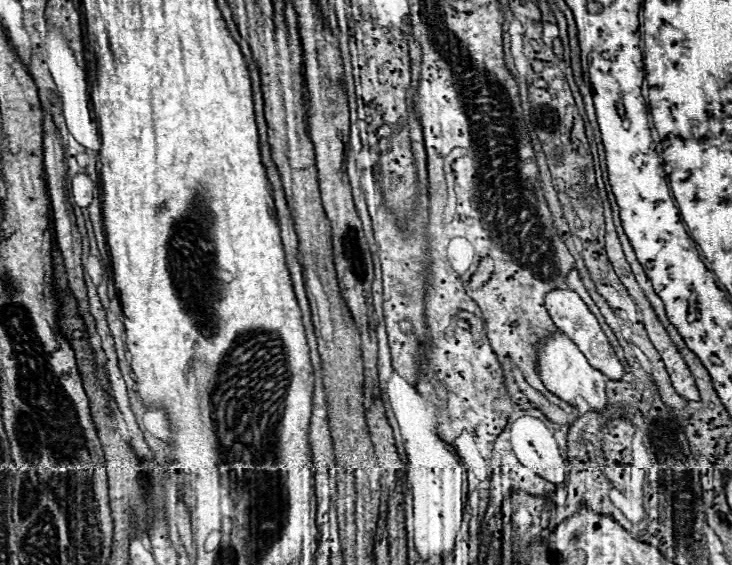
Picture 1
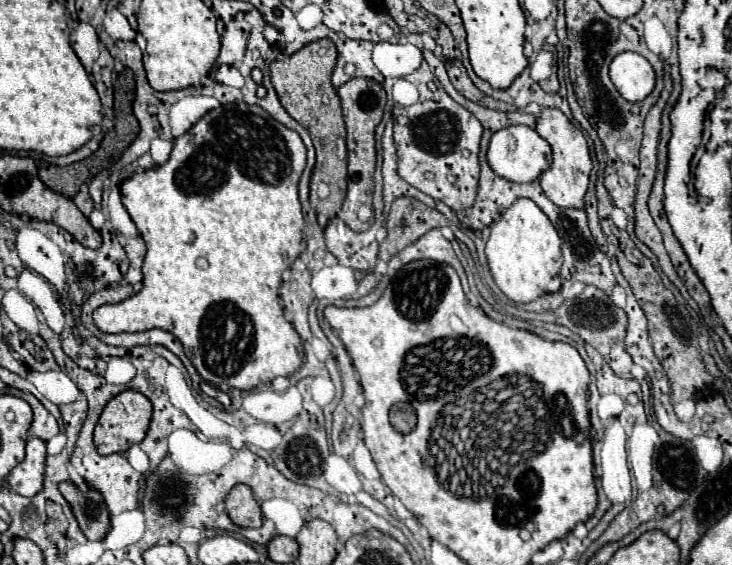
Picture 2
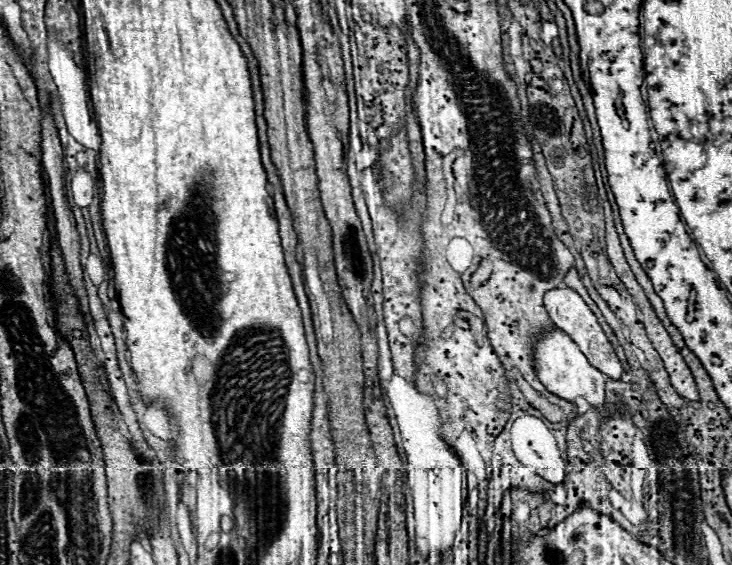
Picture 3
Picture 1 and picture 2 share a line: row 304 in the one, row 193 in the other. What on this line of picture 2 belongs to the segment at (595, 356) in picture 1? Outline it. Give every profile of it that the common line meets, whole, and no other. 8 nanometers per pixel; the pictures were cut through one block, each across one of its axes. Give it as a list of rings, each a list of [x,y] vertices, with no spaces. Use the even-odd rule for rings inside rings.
[[[544,108],[540,122],[536,124],[536,132],[552,146],[554,162],[550,170],[540,176],[540,186],[544,194],[560,208],[584,208],[584,194],[588,190],[590,172],[592,172],[592,158],[588,150],[588,142],[578,126],[574,126],[560,110]]]

